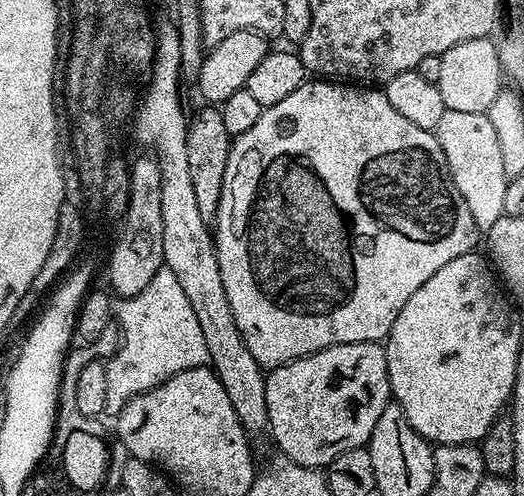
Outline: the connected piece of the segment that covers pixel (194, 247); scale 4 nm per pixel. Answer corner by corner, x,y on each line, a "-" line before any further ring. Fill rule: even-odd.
158,21
157,51
153,57
151,73
148,75
149,87
145,90
145,99
141,107
136,107
135,117
132,119
133,134
141,146
146,146
146,151
152,152
161,169
161,199
163,200
163,266
164,269
175,272
179,279
183,293
191,303
195,317
199,319
199,328
203,331
203,340
207,344
209,353
209,366
217,373
217,379
223,384
223,392
227,392
231,399
231,408
235,408
235,416
239,416
239,424
243,424
246,434
256,436
265,434
269,429
267,416
267,392
265,391
266,371
251,356
247,344
243,344
243,336
235,324
235,316
231,312
231,304
227,300
227,288
223,288
223,276
219,276
219,260
217,249
213,243
213,231
210,223
199,216
199,208
195,200
195,191
191,184
191,167
187,165
187,114
181,111
181,90
177,85
183,82
181,73
181,49
179,48
179,32
176,21

